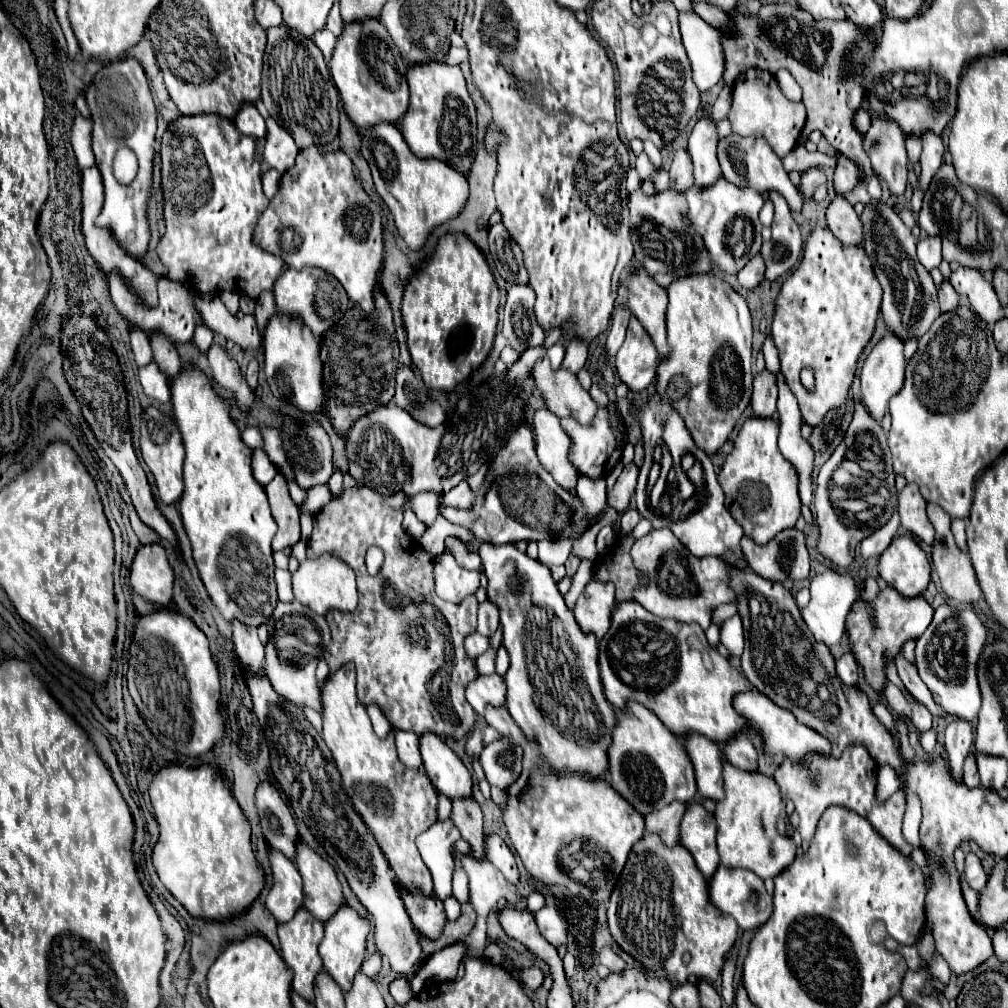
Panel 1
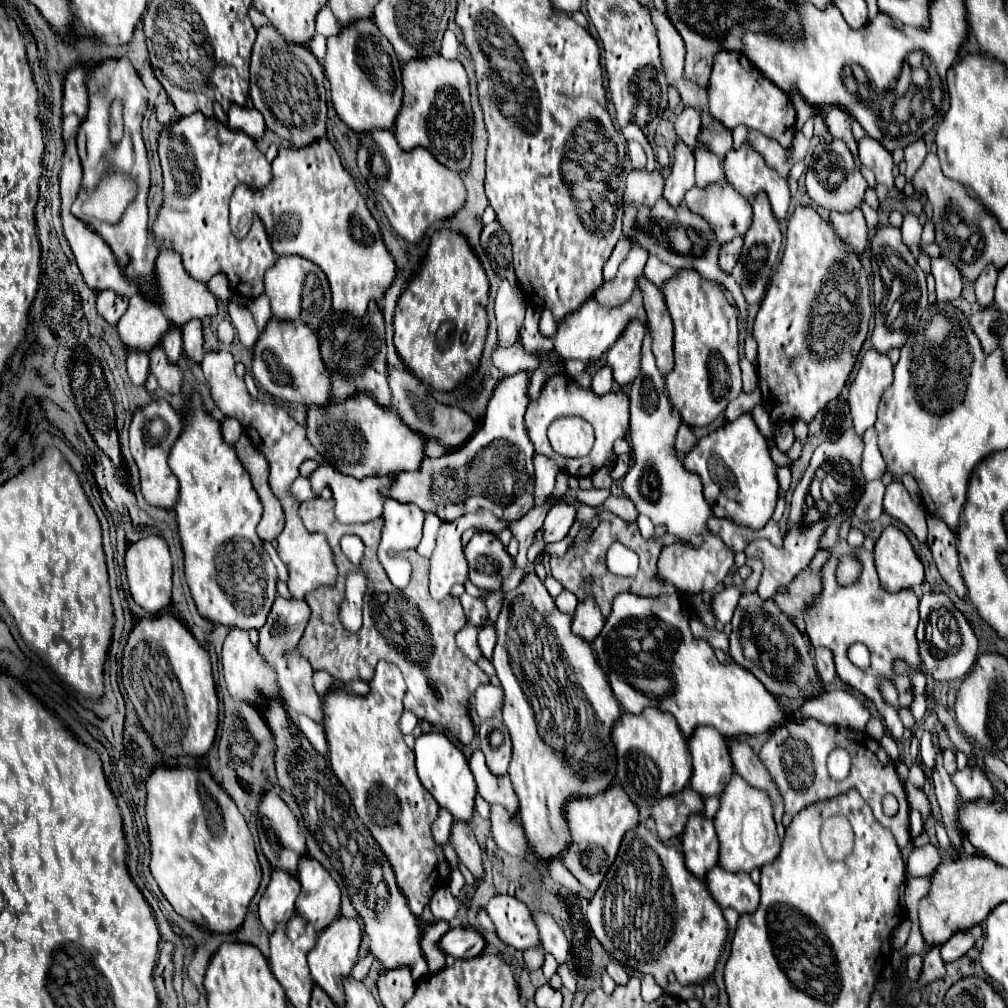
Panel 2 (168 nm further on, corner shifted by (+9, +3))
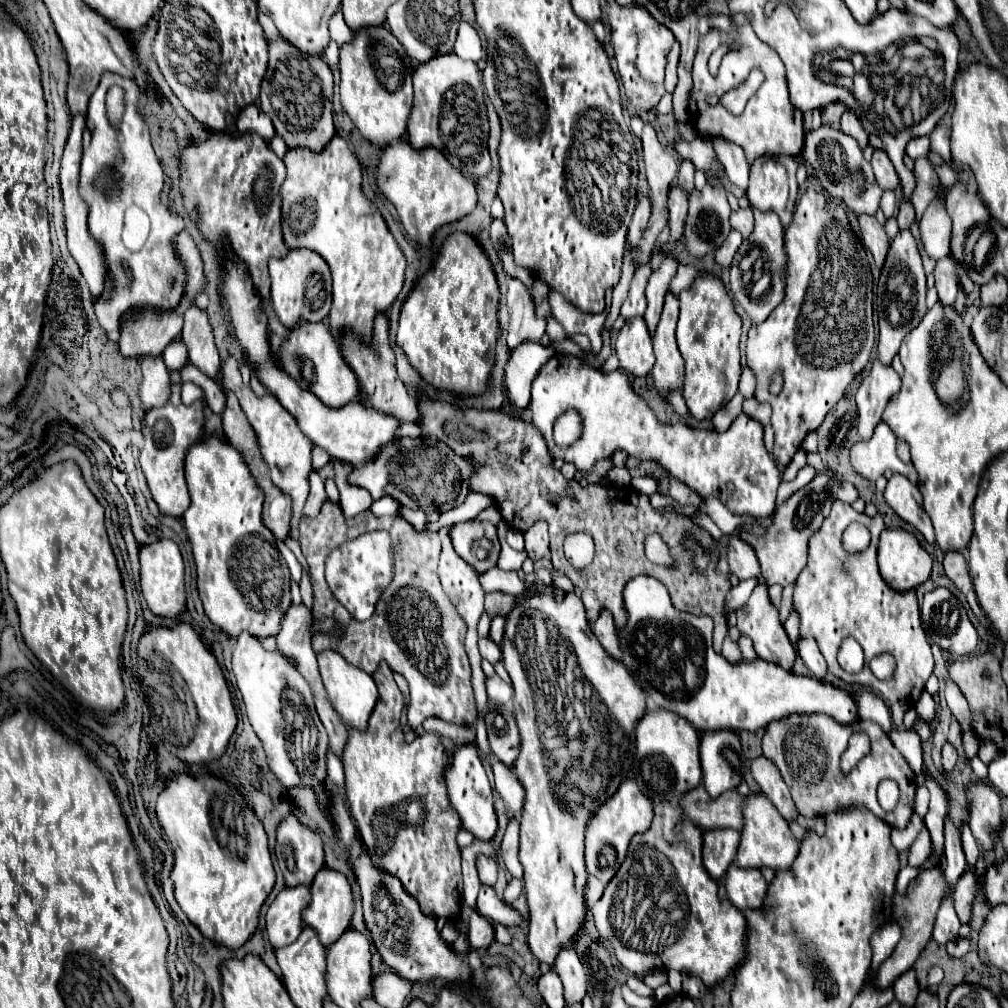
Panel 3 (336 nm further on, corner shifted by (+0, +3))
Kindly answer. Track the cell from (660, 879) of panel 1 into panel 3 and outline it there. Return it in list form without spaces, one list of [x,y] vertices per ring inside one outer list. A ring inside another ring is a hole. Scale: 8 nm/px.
[[[659,809],[649,831],[631,839],[625,863],[617,875],[605,887],[603,897],[591,907],[597,931],[603,939],[609,939],[619,963],[637,977],[643,977],[655,969],[675,969],[699,977],[707,987],[723,981],[727,973],[739,967],[745,959],[745,917],[729,901],[719,901],[719,885],[709,877],[701,863],[701,835],[703,829],[685,823],[681,837],[673,835],[673,827],[679,821],[679,809]]]

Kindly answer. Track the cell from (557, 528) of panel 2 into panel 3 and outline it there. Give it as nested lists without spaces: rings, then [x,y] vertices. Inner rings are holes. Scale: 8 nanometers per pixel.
[[[537,521],[529,531],[525,531],[525,551],[533,561],[549,553],[549,529],[545,521]]]

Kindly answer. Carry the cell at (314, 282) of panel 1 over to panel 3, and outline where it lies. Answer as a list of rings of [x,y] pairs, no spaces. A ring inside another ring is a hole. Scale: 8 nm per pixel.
[[[293,249],[287,253],[285,259],[271,259],[269,261],[271,273],[271,303],[285,327],[293,327],[301,317],[319,323],[331,311],[331,293],[325,289],[325,281],[331,281],[331,271],[321,255],[309,249]]]

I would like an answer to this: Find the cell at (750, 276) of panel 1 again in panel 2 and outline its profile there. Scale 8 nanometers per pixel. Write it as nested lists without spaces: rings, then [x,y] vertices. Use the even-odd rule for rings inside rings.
[[[732,239],[732,243],[724,243],[724,247],[720,247],[720,259],[718,259],[720,269],[730,273],[740,253],[742,253],[742,239]]]

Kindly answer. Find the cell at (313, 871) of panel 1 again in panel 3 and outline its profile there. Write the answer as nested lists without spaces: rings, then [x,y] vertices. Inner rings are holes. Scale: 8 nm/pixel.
[[[323,867],[311,883],[311,903],[303,911],[305,925],[319,931],[321,943],[325,947],[329,947],[329,943],[333,943],[333,939],[337,939],[337,935],[341,935],[341,931],[349,929],[351,917],[353,917],[353,893],[351,893],[351,885],[349,885],[347,877],[339,871]]]

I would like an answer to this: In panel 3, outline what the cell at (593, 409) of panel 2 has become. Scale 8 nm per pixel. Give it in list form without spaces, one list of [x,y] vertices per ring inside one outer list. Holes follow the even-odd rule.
[[[555,355],[545,363],[545,367],[539,371],[537,379],[533,381],[531,389],[531,421],[541,431],[541,435],[547,441],[549,453],[553,459],[571,461],[575,463],[577,471],[587,473],[595,467],[599,459],[611,459],[617,449],[627,451],[631,457],[639,459],[655,459],[659,461],[671,475],[675,475],[679,481],[683,481],[687,487],[691,487],[701,497],[717,497],[721,503],[735,515],[751,515],[751,517],[771,517],[775,511],[777,501],[777,489],[781,483],[781,473],[775,465],[775,461],[769,457],[765,443],[763,443],[763,425],[749,415],[739,415],[733,425],[725,433],[717,431],[701,431],[691,429],[687,425],[661,425],[657,423],[653,411],[649,405],[633,391],[631,381],[623,371],[613,373],[601,373],[599,369],[593,369],[589,365],[579,365],[577,357],[573,355]],[[567,409],[577,409],[583,417],[583,437],[569,449],[559,449],[553,441],[553,423],[559,415],[563,415]]]

